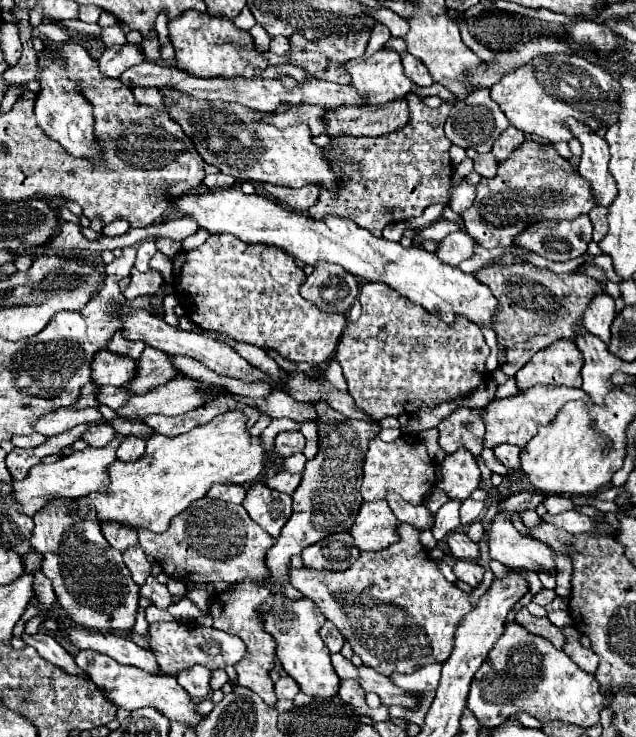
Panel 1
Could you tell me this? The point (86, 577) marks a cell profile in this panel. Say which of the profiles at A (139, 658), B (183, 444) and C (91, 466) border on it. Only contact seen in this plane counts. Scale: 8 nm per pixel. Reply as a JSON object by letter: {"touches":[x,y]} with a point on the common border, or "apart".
{"A":{"touches":[99,631]},"B":{"touches":[76,514]},"C":{"touches":[51,502]}}

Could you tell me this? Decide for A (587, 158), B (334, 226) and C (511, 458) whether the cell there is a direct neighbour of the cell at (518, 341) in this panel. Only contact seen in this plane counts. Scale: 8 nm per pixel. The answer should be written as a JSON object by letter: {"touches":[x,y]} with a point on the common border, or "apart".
{"A":"apart","B":{"touches":[491,292]},"C":"apart"}

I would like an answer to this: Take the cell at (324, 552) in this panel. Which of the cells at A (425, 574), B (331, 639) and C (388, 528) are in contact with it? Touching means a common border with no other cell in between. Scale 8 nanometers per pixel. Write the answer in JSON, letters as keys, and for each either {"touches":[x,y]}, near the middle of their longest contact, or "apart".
{"A":{"touches":[334,570]},"B":"apart","C":{"touches":[353,541]}}

